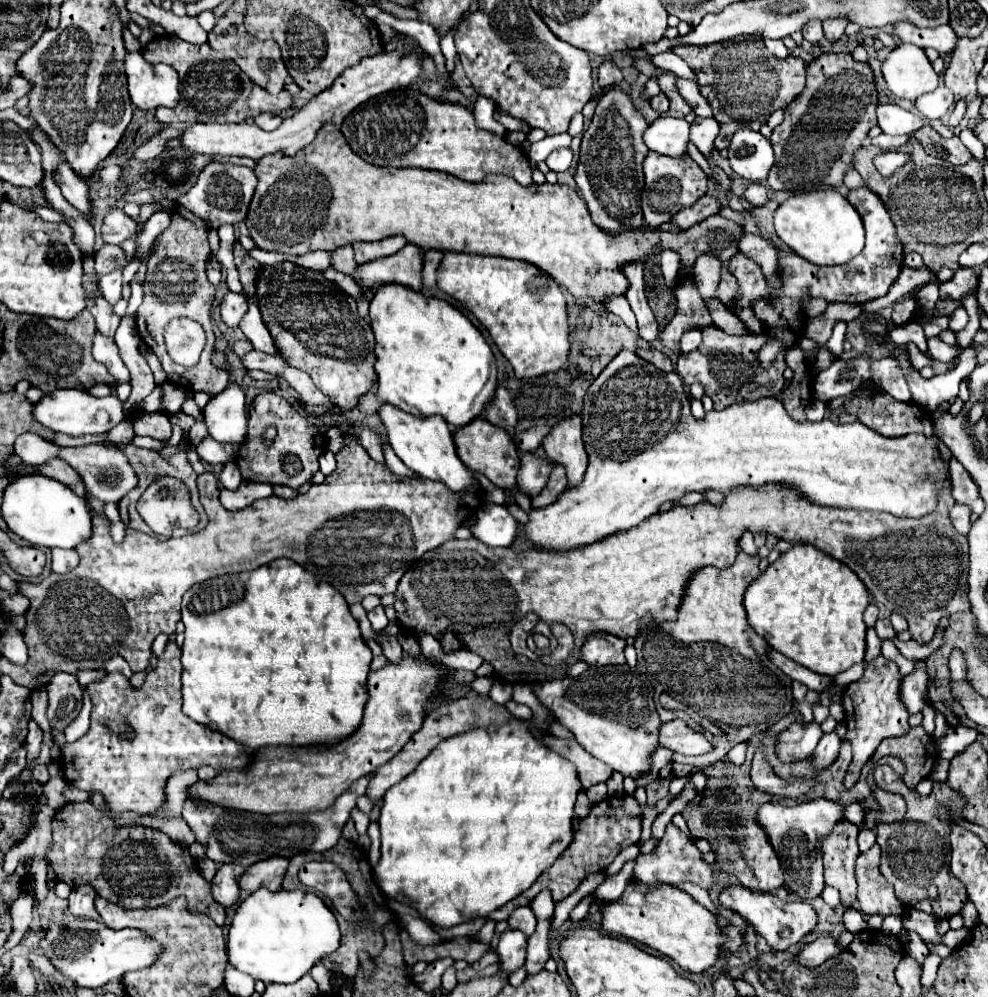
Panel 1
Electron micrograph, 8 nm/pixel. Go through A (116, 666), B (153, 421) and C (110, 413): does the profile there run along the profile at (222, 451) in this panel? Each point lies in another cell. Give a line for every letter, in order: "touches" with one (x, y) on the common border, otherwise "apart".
A: apart
B: apart
C: apart

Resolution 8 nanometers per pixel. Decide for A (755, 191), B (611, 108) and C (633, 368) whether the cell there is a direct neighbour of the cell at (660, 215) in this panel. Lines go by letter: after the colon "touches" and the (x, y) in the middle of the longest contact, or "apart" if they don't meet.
A: apart
B: touches (642, 190)
C: apart

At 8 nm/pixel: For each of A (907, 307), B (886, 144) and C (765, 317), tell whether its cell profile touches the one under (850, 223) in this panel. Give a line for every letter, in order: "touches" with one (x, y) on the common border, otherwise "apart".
A: apart
B: apart
C: touches (852, 258)

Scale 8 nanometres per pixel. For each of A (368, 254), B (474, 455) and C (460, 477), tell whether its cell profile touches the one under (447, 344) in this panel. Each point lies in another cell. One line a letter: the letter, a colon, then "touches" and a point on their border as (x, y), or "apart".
A: apart
B: touches (468, 422)
C: touches (418, 414)

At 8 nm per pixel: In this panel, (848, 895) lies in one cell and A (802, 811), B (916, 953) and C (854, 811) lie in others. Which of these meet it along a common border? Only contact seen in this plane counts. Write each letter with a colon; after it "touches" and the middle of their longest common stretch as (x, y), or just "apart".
A: touches (822, 852)
B: apart
C: touches (852, 823)

